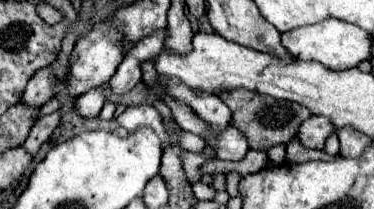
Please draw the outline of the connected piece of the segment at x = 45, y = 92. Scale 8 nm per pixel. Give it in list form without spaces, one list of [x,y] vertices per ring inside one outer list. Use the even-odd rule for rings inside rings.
[[[44,68],[36,76],[32,76],[30,84],[22,92],[20,102],[30,108],[40,108],[50,98],[52,98],[52,72],[50,72],[50,68]]]

